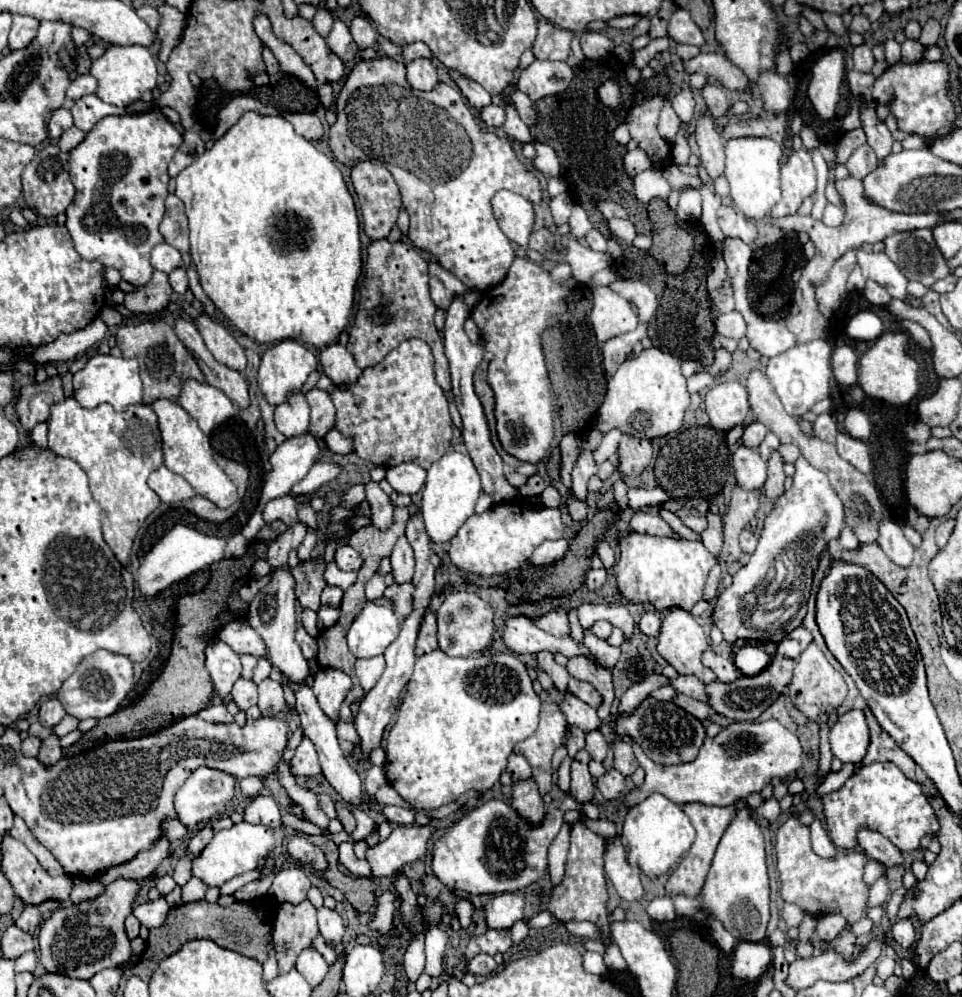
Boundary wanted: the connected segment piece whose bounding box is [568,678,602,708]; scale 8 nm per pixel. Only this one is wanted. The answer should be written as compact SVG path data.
M570 678L570 682L568 682L568 692L574 694L576 698L584 700L584 702L590 704L592 708L598 708L598 706L602 704L602 696L600 696L600 692L598 692L594 686L590 686L588 682Z

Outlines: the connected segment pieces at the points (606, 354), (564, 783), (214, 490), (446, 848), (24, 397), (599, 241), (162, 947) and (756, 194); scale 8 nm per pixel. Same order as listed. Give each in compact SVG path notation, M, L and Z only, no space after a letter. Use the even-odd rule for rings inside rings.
M638 326L634 332L628 332L628 334L620 334L616 338L610 338L608 342L604 342L602 346L602 358L604 358L604 366L606 366L606 372L608 376L612 376L618 366L628 358L628 354L632 352L634 344L638 340L642 340L642 336L646 334L648 326Z
M566 758L562 762L562 766L558 768L558 786L560 786L562 792L568 792L570 790L570 764L572 764L572 760Z
M158 400L154 402L152 410L156 412L158 422L160 422L162 444L164 444L164 466L168 466L168 470L172 470L174 474L180 474L194 488L196 494L200 494L202 498L208 498L218 508L224 510L232 506L238 498L238 490L234 482L226 476L226 472L212 458L210 440L202 434L196 420L172 400Z
M567 796L561 807L550 808L544 814L544 820L540 824L532 824L514 810L514 806L506 804L504 800L488 800L468 812L464 812L446 832L434 842L432 850L432 870L438 876L438 880L448 890L462 890L468 894L504 894L504 892L518 892L526 886L538 882L548 872L548 848L552 840L556 838L560 826L563 824L563 813L568 810L582 810L590 819L599 819L598 807L592 802L580 804L571 796Z
M48 378L42 384L22 386L16 400L16 416L22 428L30 434L36 424L50 420L50 406L62 402L62 378Z
M592 228L592 230L586 234L586 242L588 242L588 246L590 246L592 250L606 252L606 248L608 248L608 240L606 240L604 234L602 234L600 230L596 230L596 228Z
M204 900L174 906L174 908L170 908L166 922L160 928L150 930L150 938L146 942L148 948L142 952L140 964L136 968L132 968L128 974L138 976L142 980L150 980L150 976L156 970L160 960L164 960L170 954L176 954L188 940L194 940L194 938L212 940L222 948L240 952L240 954L244 954L248 958L254 958L260 964L264 964L266 958L268 958L270 928L272 928L270 920L266 920L264 924L258 920L256 906L252 902L234 902L228 908L220 908L218 904L208 904Z
M732 138L726 142L726 168L724 176L730 184L730 198L738 210L748 218L764 218L774 204L780 202L780 160L782 144L772 138Z

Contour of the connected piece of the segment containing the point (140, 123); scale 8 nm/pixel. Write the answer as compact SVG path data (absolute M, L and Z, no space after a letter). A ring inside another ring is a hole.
M150 108L140 114L104 116L70 152L70 180L76 188L76 198L66 210L66 228L72 236L76 252L90 262L116 268L122 278L134 286L144 286L152 278L150 252L156 244L164 242L158 224L164 216L164 200L168 196L168 164L184 138L176 126L160 112Z

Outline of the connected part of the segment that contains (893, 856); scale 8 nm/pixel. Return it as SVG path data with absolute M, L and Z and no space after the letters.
M860 830L858 832L858 842L860 848L874 860L882 862L886 868L894 868L894 866L904 866L906 858L904 854L882 834L878 832L868 832L868 830Z

